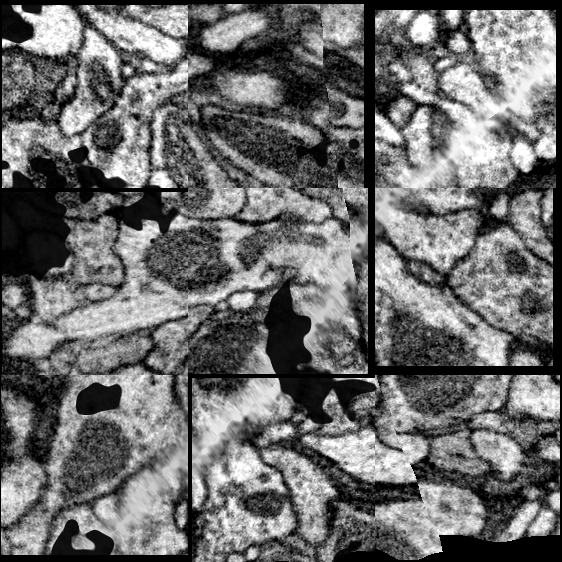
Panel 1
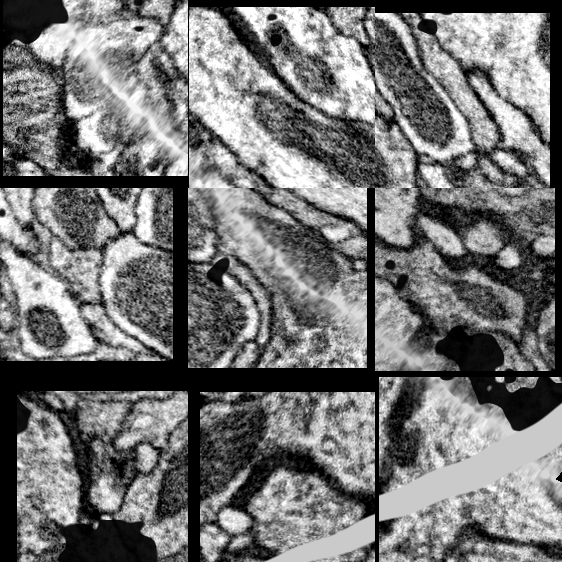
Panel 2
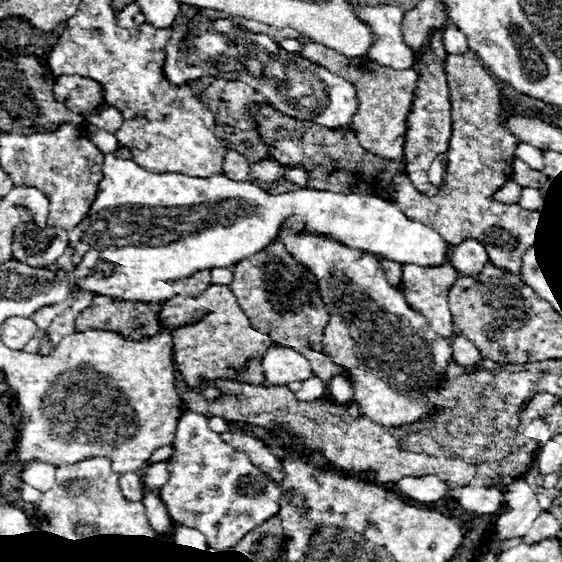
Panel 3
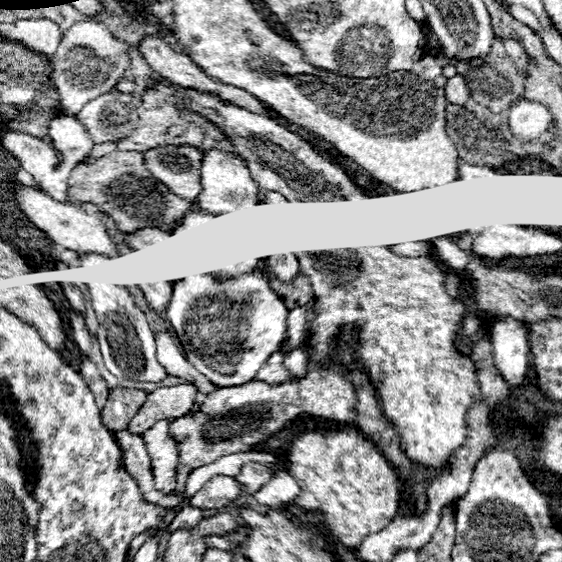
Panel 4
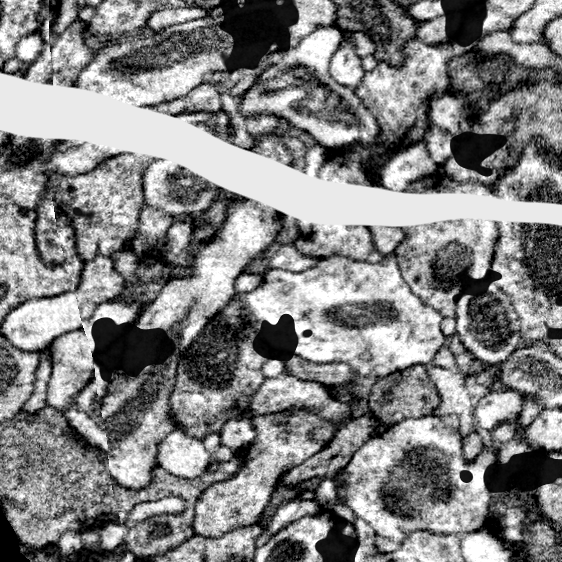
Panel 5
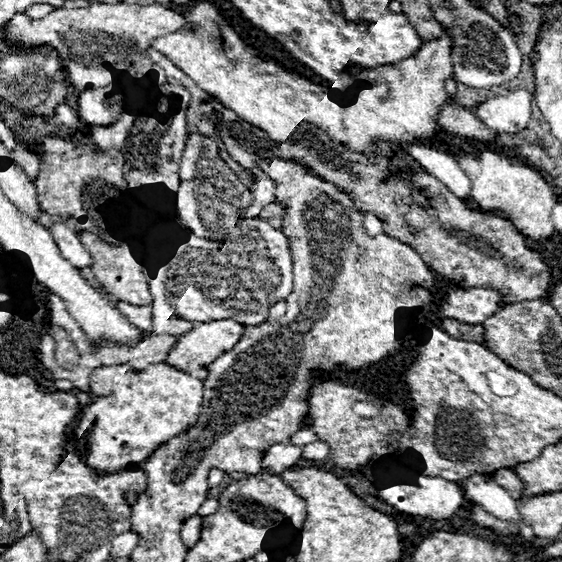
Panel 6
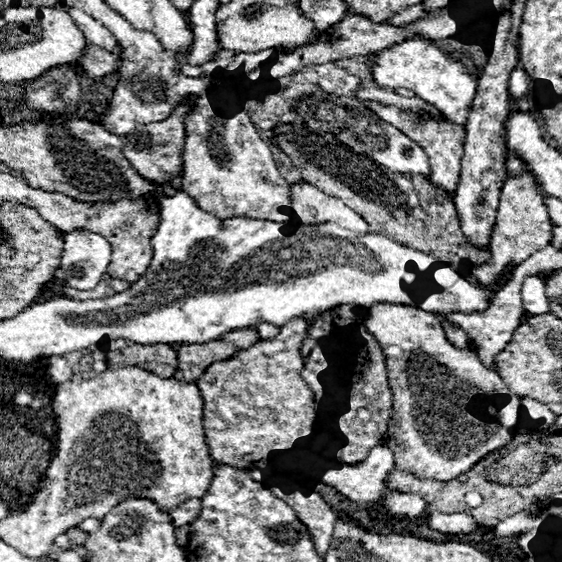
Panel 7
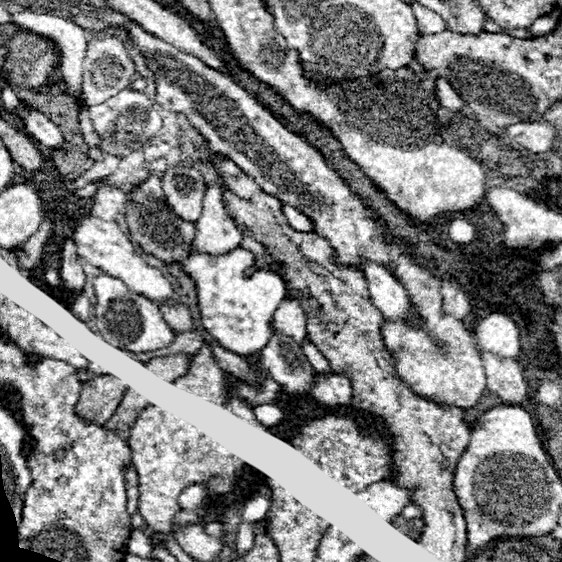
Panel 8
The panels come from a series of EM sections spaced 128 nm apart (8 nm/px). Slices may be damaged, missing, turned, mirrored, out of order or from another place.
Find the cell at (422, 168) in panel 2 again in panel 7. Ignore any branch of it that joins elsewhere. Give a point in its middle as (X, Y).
(558, 174)

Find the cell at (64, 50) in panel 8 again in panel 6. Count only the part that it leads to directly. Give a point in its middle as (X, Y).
(38, 12)

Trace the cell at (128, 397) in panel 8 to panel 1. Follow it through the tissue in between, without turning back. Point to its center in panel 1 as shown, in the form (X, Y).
(173, 340)

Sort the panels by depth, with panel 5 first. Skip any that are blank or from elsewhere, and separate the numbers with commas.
5, 3, 7, 1, 6, 2, 4, 8

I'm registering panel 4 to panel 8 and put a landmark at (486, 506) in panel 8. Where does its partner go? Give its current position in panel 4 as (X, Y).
(474, 555)

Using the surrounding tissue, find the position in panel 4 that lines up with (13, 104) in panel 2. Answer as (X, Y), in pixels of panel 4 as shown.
(8, 84)

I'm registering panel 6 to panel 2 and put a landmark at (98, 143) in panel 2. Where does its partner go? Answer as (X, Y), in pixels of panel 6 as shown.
(106, 133)

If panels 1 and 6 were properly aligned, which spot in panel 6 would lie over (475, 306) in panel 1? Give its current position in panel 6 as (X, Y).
(503, 368)

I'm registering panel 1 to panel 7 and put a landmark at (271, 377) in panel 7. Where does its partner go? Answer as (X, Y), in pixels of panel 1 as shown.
(247, 345)

